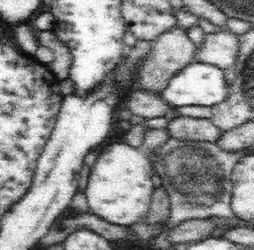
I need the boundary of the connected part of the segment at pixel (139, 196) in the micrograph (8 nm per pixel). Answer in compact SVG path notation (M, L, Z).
M113 144L95 160L84 195L88 213L97 219L115 226L131 227L140 224L150 212L151 200L156 191L153 185L153 171L145 152L127 144Z

